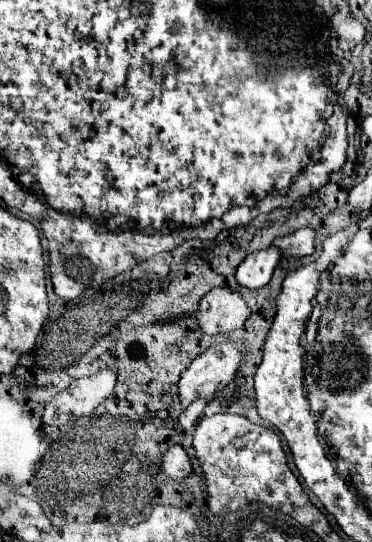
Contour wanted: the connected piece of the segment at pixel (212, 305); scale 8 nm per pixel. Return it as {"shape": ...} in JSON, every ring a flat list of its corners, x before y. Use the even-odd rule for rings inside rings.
{"shape":[[216,287,198,303,196,319,206,335,226,335,244,325,250,317,246,301,228,287]]}

